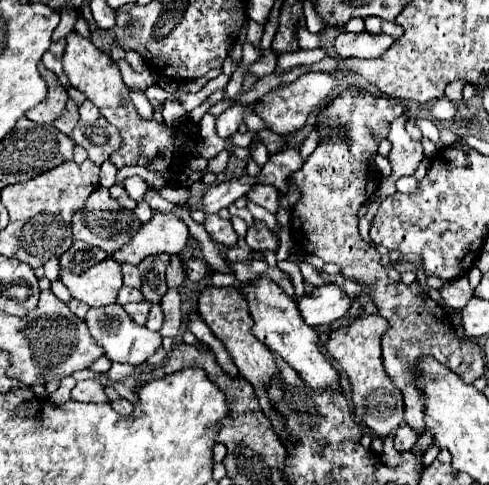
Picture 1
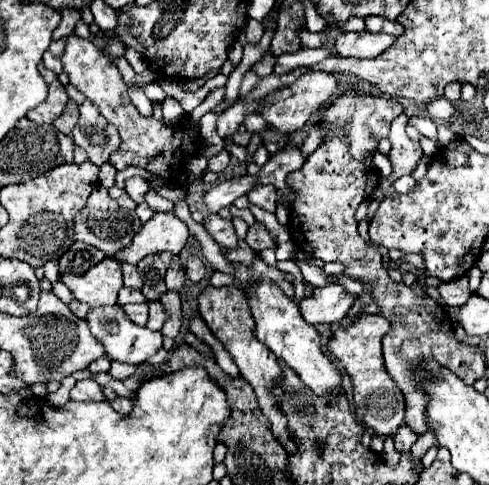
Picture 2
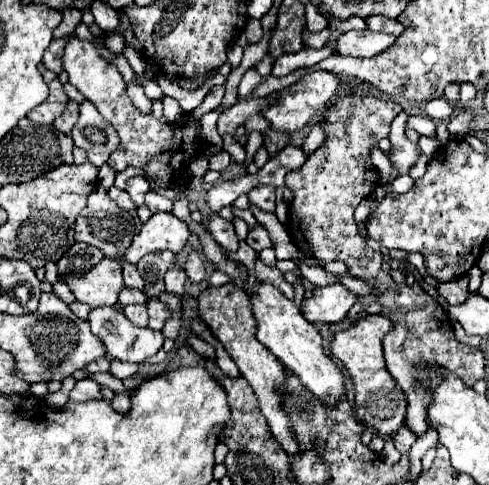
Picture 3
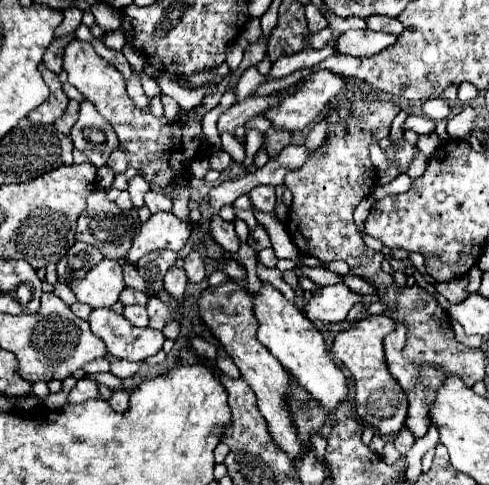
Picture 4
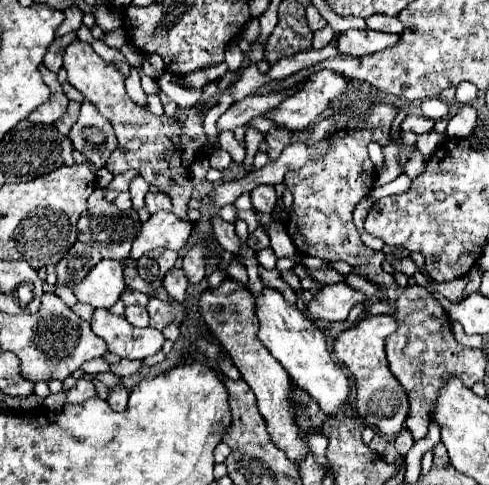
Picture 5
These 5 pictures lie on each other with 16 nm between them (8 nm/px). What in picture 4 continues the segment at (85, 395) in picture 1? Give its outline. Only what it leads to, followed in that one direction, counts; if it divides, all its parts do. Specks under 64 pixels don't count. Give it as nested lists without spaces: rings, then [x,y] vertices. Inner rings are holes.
[[[90,378],[78,380],[76,386],[68,394],[68,402],[86,402],[90,398],[100,398],[98,384],[94,380],[90,380]]]

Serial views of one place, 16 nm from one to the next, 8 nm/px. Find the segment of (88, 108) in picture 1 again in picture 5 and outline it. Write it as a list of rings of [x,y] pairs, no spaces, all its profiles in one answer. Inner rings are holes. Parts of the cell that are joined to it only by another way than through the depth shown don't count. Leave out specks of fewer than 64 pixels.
[[[82,102],[80,118],[70,130],[70,140],[74,148],[86,154],[86,158],[98,168],[102,168],[108,156],[118,148],[112,124],[90,102]]]

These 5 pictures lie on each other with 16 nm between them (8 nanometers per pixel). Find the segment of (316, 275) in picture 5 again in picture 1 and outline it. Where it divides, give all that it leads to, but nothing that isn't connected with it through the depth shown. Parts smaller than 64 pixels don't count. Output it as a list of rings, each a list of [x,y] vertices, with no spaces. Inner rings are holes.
[[[298,261],[297,264],[305,281],[312,283],[315,287],[326,284],[324,280],[322,280],[322,276],[320,276],[320,274],[322,274],[322,270],[317,269],[305,261]]]

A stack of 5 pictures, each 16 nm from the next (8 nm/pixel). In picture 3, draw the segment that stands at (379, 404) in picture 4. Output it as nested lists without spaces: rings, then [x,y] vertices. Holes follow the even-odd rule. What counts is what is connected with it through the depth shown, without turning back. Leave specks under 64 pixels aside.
[[[380,314],[376,316],[362,316],[356,320],[350,328],[338,330],[330,342],[330,352],[334,358],[340,360],[340,364],[348,370],[352,382],[354,382],[354,404],[356,404],[356,418],[368,426],[374,428],[380,436],[394,434],[406,416],[406,398],[404,392],[396,386],[396,382],[390,378],[384,366],[384,354],[382,354],[382,338],[392,330],[392,322]]]

